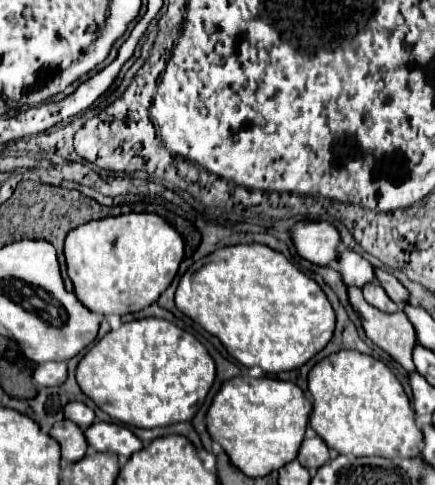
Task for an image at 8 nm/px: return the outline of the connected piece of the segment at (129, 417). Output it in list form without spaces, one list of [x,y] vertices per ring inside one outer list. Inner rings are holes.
[[[143,318],[125,322],[119,330],[111,330],[109,334],[105,334],[81,358],[75,378],[83,394],[89,396],[111,418],[137,428],[157,428],[193,420],[213,384],[215,362],[189,332],[161,318]]]

